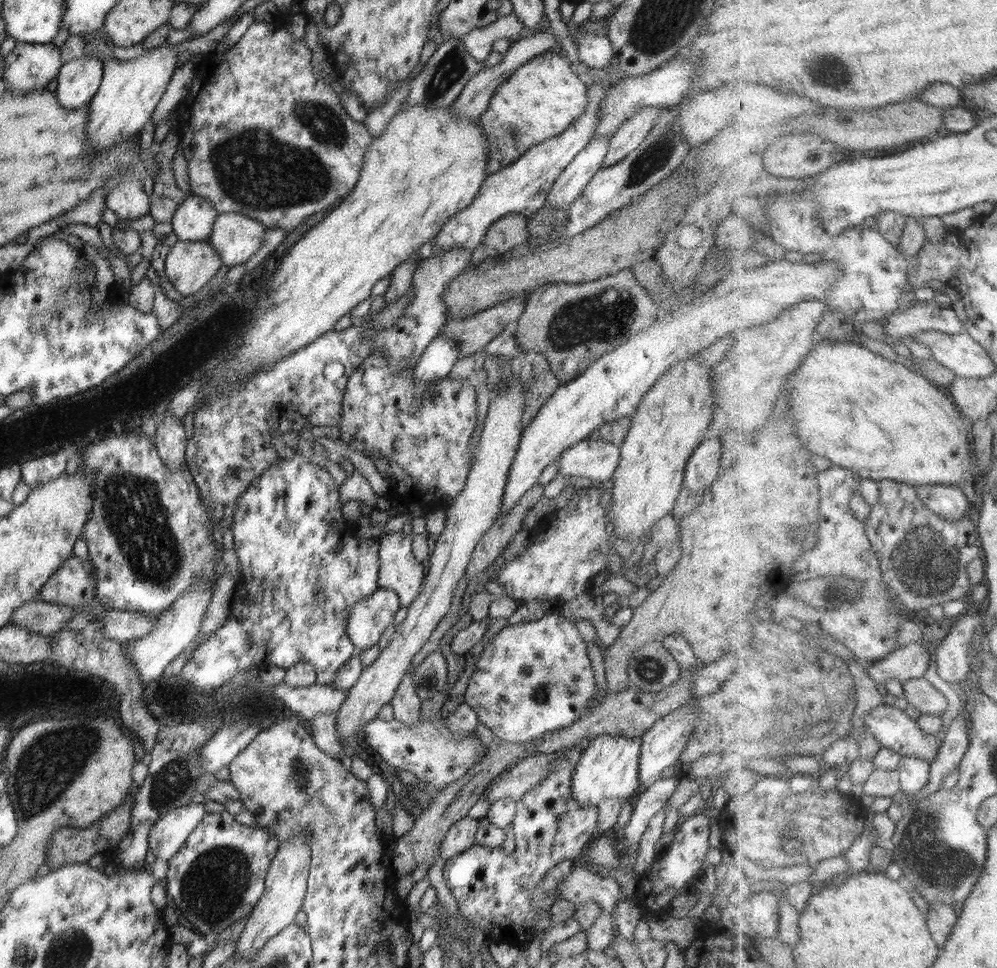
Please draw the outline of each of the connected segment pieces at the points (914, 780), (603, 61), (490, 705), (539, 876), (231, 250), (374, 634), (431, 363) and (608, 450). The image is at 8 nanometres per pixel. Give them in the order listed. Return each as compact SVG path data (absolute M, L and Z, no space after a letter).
M906 755L899 766L902 790L912 796L921 794L921 790L930 782L931 763L924 757Z
M599 32L586 33L575 42L578 48L578 61L588 68L604 68L612 62L610 39Z
M551 610L540 620L506 625L479 654L461 699L476 711L477 719L503 742L529 742L540 739L550 731L570 726L588 710L596 692L596 680L586 644L580 637L575 621L564 617L557 610Z
M570 747L564 754L557 756L555 760L553 760L553 764L551 764L550 772L548 776L541 782L538 786L535 786L533 790L526 793L520 800L516 801L516 814L513 818L512 826L513 832L515 833L515 849L512 853L505 855L502 847L500 848L488 848L487 846L474 845L465 850L462 854L458 856L446 859L446 866L444 866L444 879L446 880L448 889L452 894L454 900L456 900L456 904L458 904L458 908L460 910L460 914L466 918L466 920L472 921L476 926L476 930L478 932L482 932L486 938L488 938L488 942L506 942L506 944L510 944L510 946L514 946L518 948L519 946L524 946L524 943L530 943L536 936L543 935L541 942L544 939L544 935L548 930L552 929L550 926L551 914L549 911L544 911L539 908L533 906L533 895L535 893L536 887L540 882L542 882L547 876L548 870L552 867L556 866L558 863L563 860L573 860L580 853L583 852L585 846L596 836L597 828L598 828L598 809L596 806L580 806L579 802L572 796L571 793L571 778L572 773L577 763L577 760L582 756L584 747L575 748Z
M239 212L217 216L208 238L220 254L222 264L233 267L244 264L261 247L265 226Z
M378 589L351 606L347 616L346 632L358 651L366 650L378 644L383 632L393 624L394 615L400 608L398 595L393 590Z
M435 336L423 350L412 369L412 374L418 383L429 385L434 380L448 377L459 356L459 344L452 337Z
M586 439L564 450L558 463L559 474L576 480L606 482L620 464L620 448L610 442Z

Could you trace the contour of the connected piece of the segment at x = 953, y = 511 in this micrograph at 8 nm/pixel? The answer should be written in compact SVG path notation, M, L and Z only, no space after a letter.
M929 484L918 485L920 498L936 514L956 522L968 516L970 500L958 485Z

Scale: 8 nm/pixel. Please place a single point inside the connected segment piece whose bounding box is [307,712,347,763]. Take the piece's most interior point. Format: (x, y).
(322, 728)

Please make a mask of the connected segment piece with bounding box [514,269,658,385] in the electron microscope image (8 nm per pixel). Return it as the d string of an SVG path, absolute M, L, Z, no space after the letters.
M624 269L590 282L542 284L528 294L524 312L514 325L514 334L524 353L542 353L547 358L553 375L563 385L584 372L604 353L624 344L633 334L652 324L657 318L657 306L653 308L648 291L640 285L631 269Z

